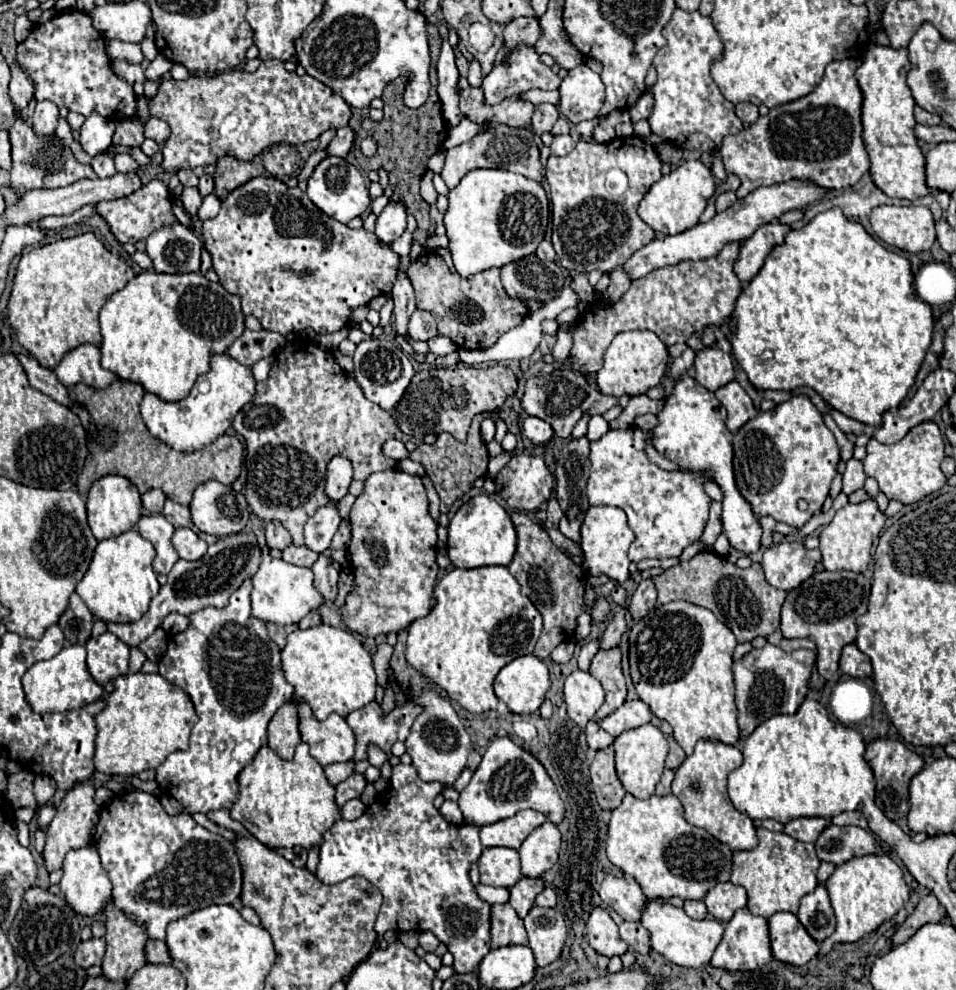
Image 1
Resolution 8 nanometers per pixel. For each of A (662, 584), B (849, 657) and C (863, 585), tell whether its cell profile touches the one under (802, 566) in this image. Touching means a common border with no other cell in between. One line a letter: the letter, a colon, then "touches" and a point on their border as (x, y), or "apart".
A: touches (768, 581)
B: apart
C: touches (801, 582)

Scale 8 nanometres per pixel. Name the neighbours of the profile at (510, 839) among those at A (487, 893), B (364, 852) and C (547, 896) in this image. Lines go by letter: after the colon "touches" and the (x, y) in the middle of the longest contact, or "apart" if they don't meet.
A: apart
B: touches (479, 838)
C: apart

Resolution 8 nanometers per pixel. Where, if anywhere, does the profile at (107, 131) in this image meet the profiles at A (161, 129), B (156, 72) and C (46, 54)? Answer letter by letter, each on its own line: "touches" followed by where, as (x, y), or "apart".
A: apart
B: apart
C: touches (100, 115)

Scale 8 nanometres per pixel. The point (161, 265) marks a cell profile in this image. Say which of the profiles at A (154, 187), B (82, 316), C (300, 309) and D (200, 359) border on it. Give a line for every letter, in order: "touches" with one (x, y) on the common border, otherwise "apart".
A: touches (159, 228)
B: apart
C: touches (201, 239)
D: touches (174, 273)

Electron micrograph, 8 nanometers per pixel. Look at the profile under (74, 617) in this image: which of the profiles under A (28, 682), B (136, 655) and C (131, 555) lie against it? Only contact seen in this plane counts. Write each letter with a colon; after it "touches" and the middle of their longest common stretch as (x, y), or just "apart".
A: touches (75, 643)
B: apart
C: touches (85, 604)

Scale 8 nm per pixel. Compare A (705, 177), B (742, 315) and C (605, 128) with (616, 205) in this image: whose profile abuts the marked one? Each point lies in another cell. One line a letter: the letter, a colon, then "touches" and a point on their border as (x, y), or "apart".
A: touches (639, 202)
B: apart
C: touches (602, 143)

